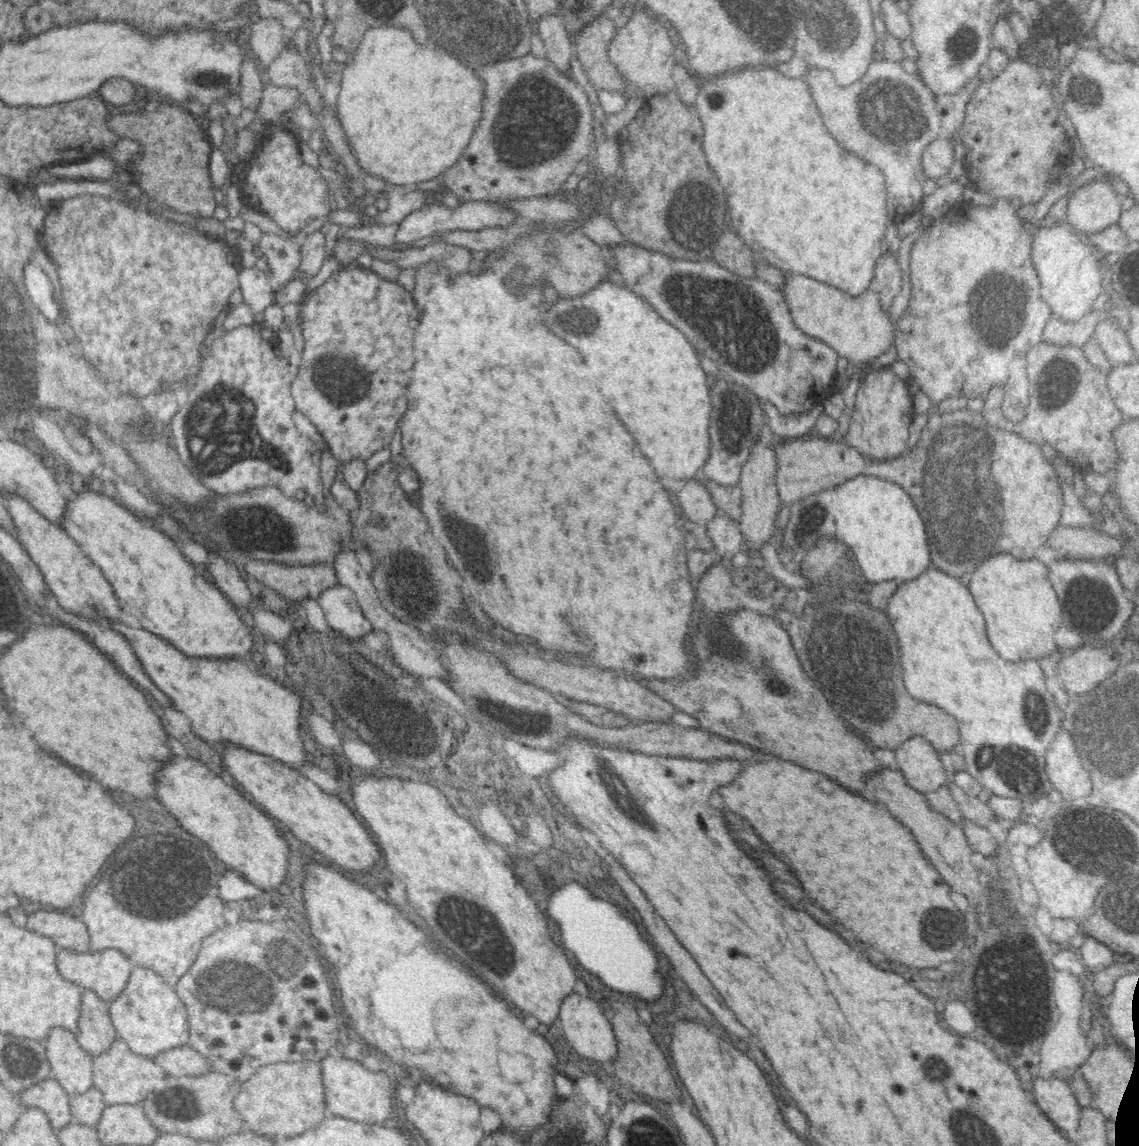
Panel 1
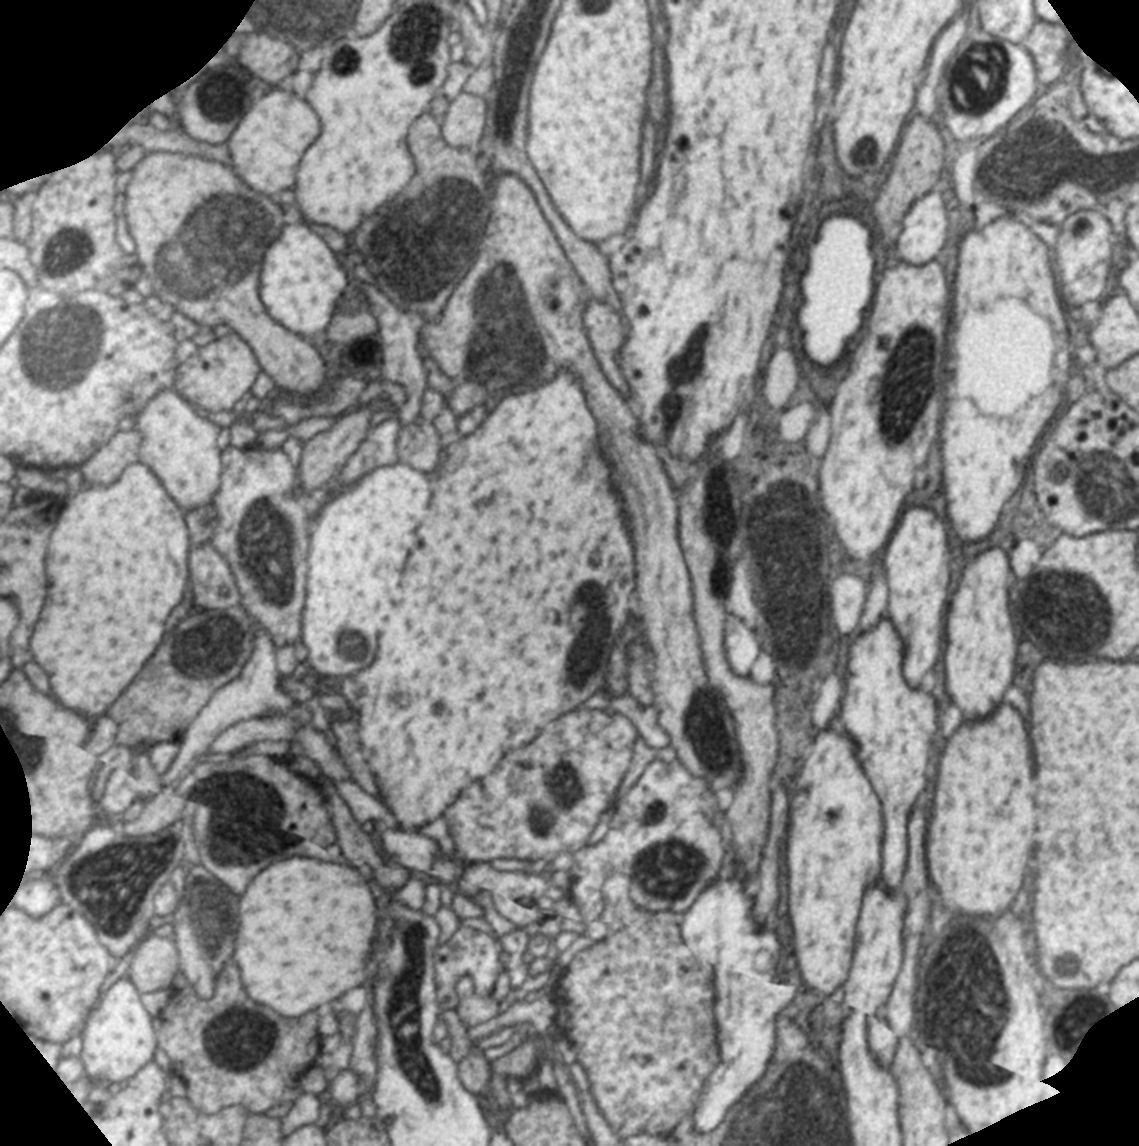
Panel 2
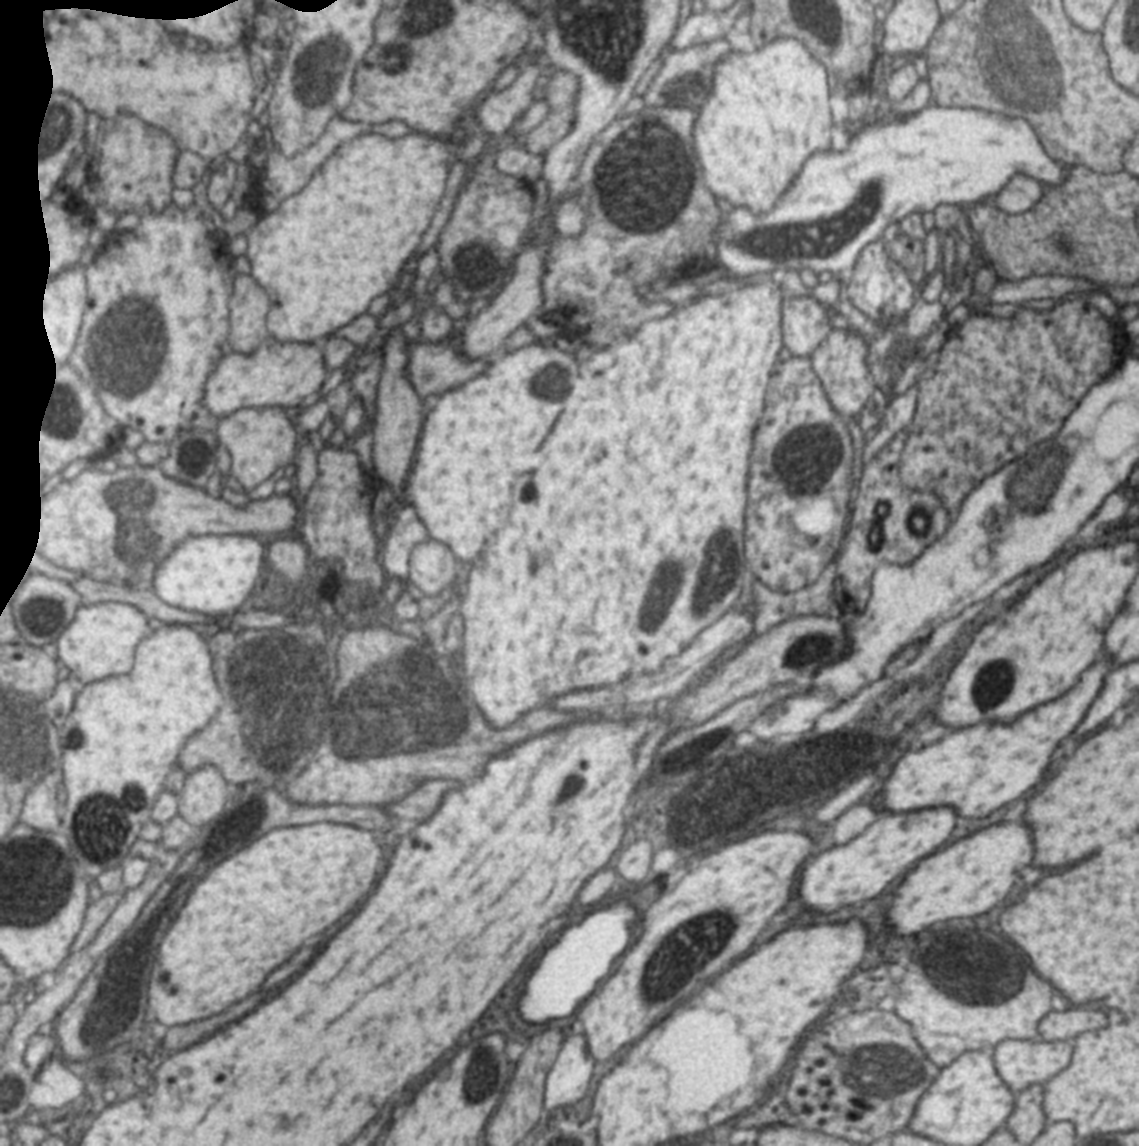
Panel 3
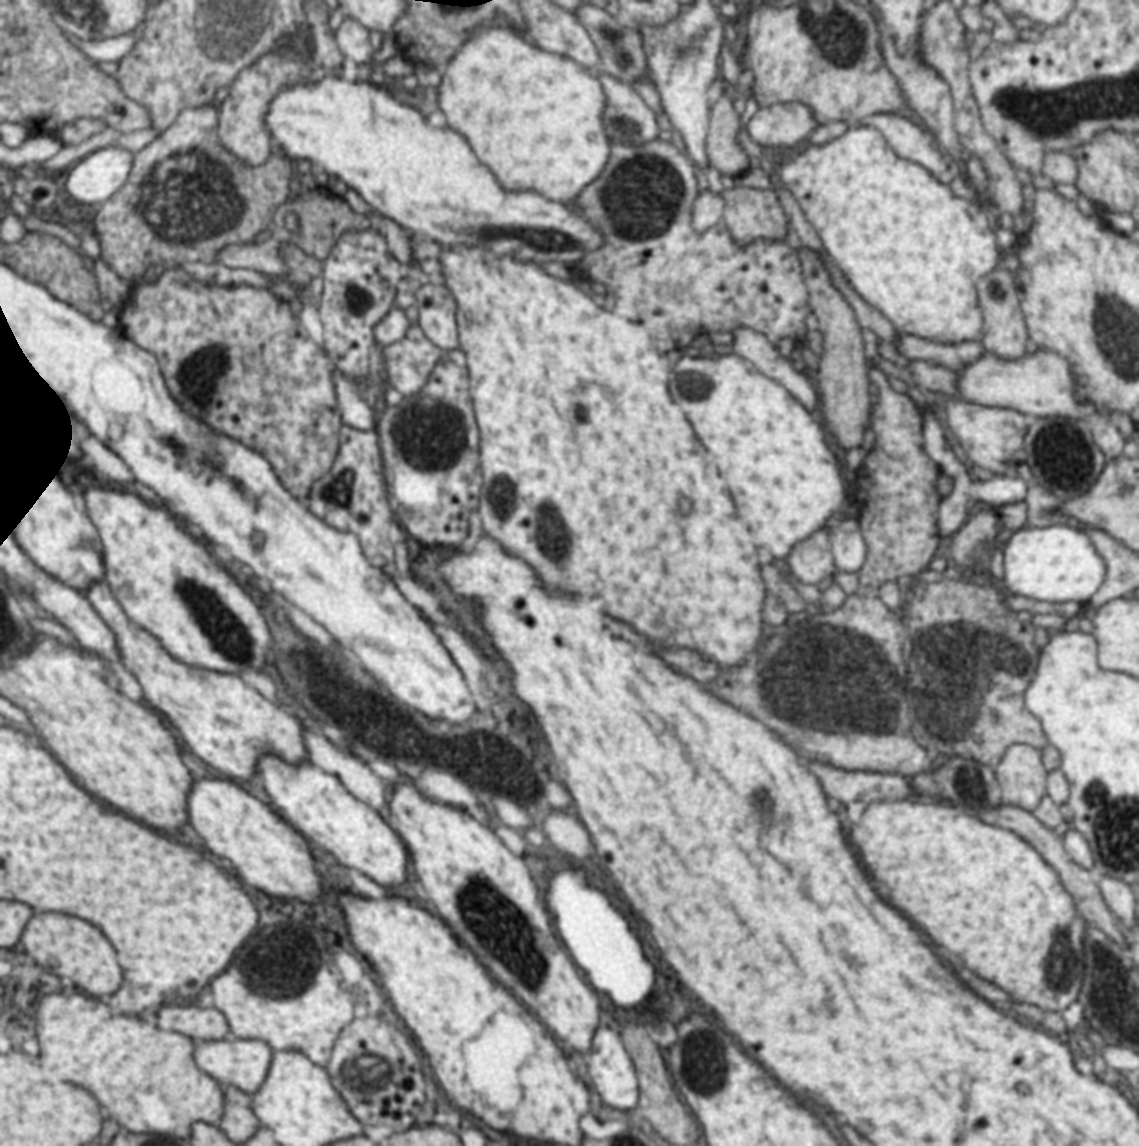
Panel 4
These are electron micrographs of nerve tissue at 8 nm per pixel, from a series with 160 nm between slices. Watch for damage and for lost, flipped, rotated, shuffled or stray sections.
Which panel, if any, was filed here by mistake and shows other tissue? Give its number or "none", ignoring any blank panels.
none

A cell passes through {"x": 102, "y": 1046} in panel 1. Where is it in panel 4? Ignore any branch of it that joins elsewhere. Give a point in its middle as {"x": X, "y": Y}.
{"x": 239, "y": 1124}

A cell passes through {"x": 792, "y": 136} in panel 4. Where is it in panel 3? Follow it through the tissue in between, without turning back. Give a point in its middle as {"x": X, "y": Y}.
{"x": 498, "y": 109}

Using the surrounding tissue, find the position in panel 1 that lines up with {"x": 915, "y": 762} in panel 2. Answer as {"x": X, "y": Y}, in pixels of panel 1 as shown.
{"x": 152, "y": 676}

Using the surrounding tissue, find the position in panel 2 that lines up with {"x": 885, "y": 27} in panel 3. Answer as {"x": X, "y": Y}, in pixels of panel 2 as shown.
{"x": 276, "y": 1104}

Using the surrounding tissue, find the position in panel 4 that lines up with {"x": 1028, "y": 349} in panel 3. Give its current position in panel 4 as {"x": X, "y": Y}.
{"x": 209, "y": 314}

